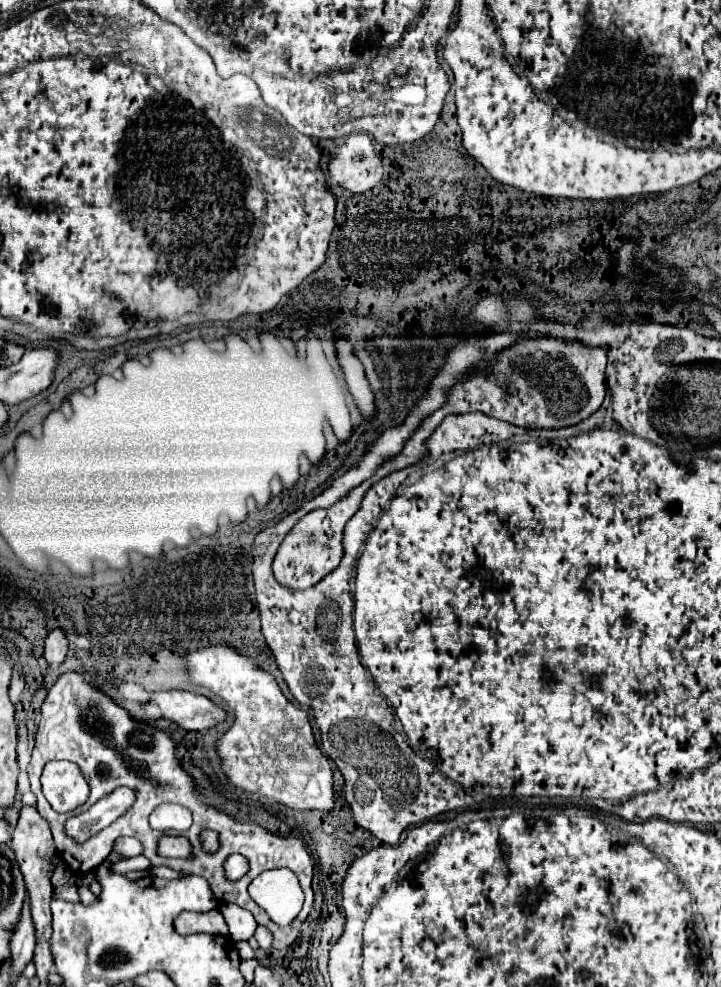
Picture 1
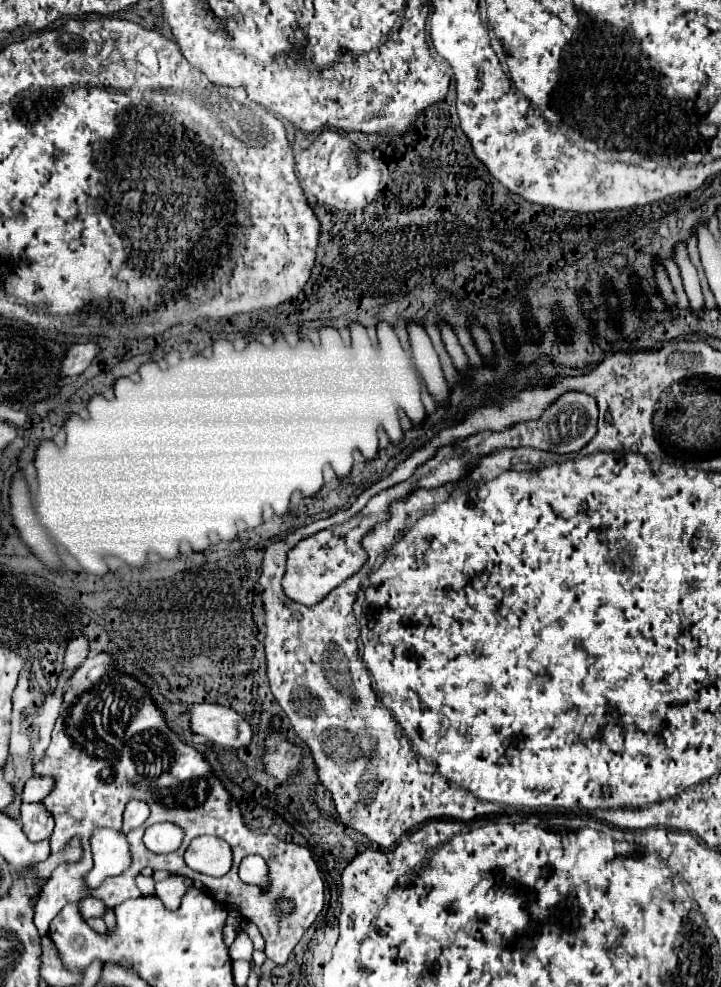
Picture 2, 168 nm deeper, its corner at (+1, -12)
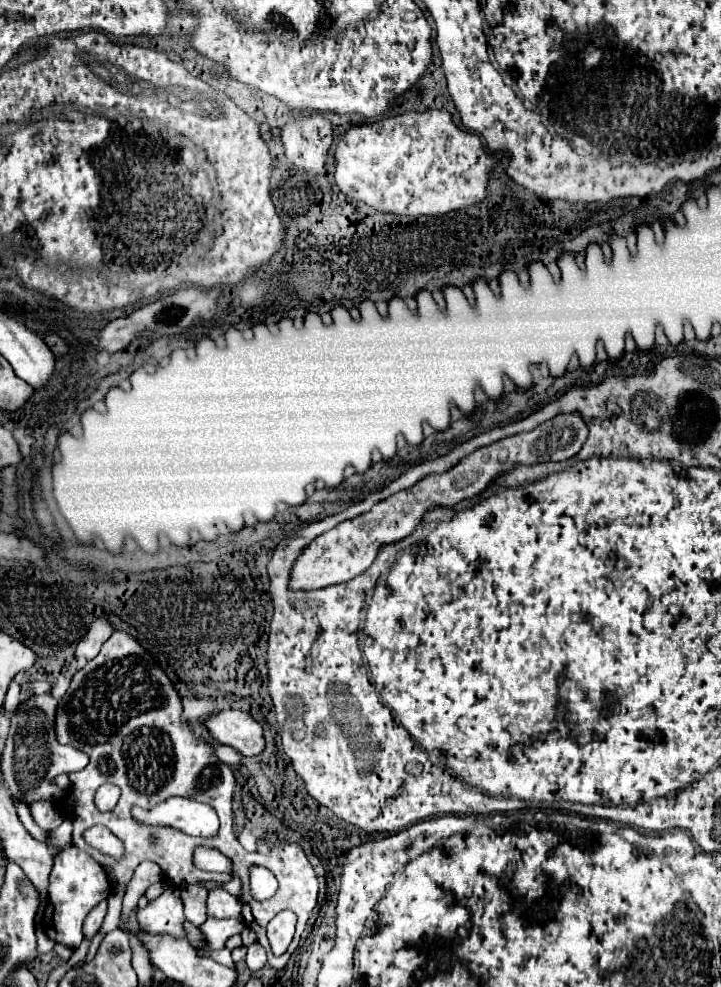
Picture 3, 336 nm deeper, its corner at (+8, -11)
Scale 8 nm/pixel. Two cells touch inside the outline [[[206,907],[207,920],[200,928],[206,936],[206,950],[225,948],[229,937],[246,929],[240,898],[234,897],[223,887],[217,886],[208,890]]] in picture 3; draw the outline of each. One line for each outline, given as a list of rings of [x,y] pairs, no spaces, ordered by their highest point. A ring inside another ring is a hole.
[[[220,886],[208,890],[206,907],[207,918],[228,919],[242,916],[240,898],[234,897],[229,891]]]
[[[208,917],[205,923],[201,925],[200,930],[206,936],[206,950],[219,950],[225,948],[225,943],[229,937],[240,934],[246,929],[246,920],[239,917],[228,919],[217,919]]]

